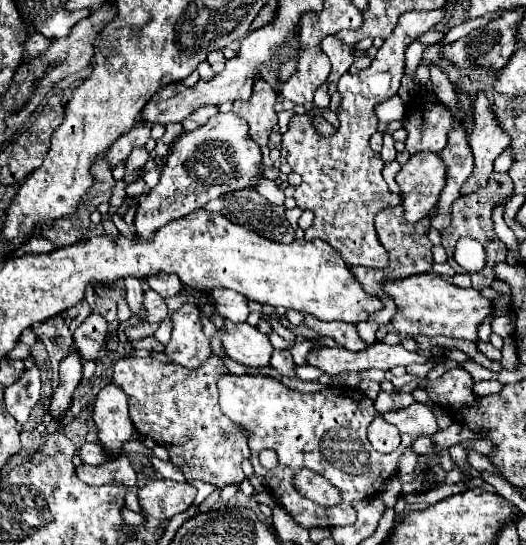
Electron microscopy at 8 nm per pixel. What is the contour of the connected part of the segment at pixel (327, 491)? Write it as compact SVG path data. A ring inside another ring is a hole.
M299 471L295 475L295 487L307 495L309 499L321 503L321 505L335 505L339 503L339 491L321 475L313 471Z

